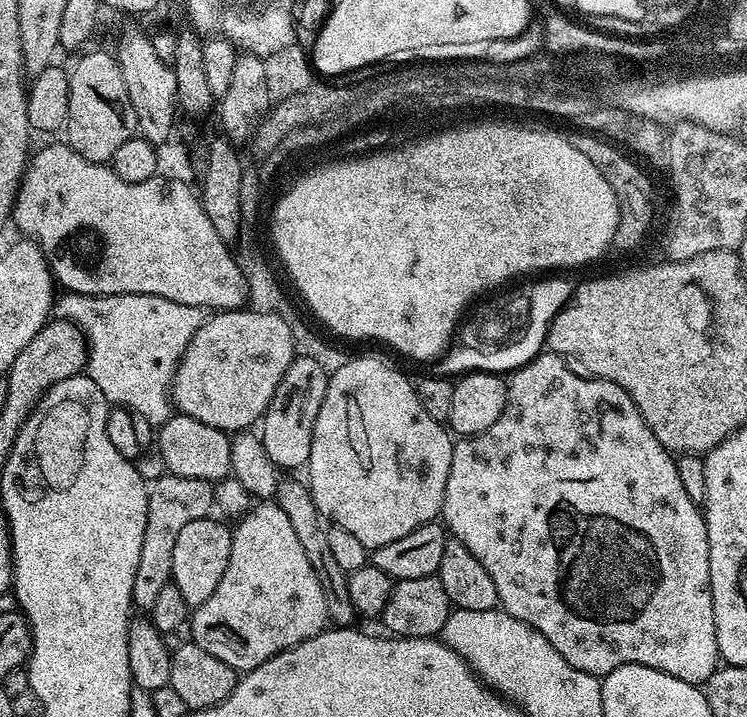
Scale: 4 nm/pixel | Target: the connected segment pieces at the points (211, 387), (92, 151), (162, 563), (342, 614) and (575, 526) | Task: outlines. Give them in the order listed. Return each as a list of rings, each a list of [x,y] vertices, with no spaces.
[[[220,310],[213,315],[213,322],[208,324],[206,328],[200,328],[194,334],[194,338],[190,338],[190,342],[186,346],[186,350],[182,354],[180,364],[176,367],[176,373],[172,379],[172,403],[177,413],[194,418],[198,422],[206,422],[206,426],[214,426],[218,430],[227,432],[229,434],[241,433],[245,430],[251,429],[252,423],[259,421],[265,410],[270,406],[270,402],[274,398],[274,390],[278,390],[278,382],[282,382],[282,374],[286,374],[286,370],[290,366],[290,362],[295,360],[298,353],[291,347],[291,337],[293,325],[284,321],[281,313],[252,310]]]
[[[85,51],[80,61],[70,68],[70,114],[66,125],[66,143],[91,163],[111,161],[114,150],[137,131],[134,106],[126,94],[126,82],[115,55],[108,52]]]
[[[163,474],[148,484],[146,506],[146,534],[142,538],[142,554],[138,554],[138,574],[134,574],[132,591],[133,609],[150,610],[158,602],[158,594],[172,583],[174,566],[174,541],[189,522],[198,522],[213,511],[213,485],[202,478],[182,478]]]
[[[288,474],[278,480],[274,495],[275,503],[279,504],[282,510],[286,510],[286,518],[290,518],[290,526],[294,526],[299,544],[302,545],[310,566],[314,566],[314,574],[318,574],[318,582],[322,582],[329,621],[336,626],[351,625],[357,619],[357,615],[348,593],[348,577],[342,570],[342,566],[338,566],[338,561],[330,551],[328,528],[322,523],[320,511],[314,506],[314,498],[310,494],[307,483],[303,479],[295,480],[292,476],[295,475]]]
[[[541,351],[533,360],[515,369],[507,377],[507,382],[508,401],[498,422],[494,422],[490,430],[482,430],[482,434],[466,436],[453,443],[450,478],[446,478],[442,509],[442,520],[447,531],[462,541],[466,550],[470,550],[482,566],[486,566],[486,574],[490,574],[494,590],[498,590],[499,607],[538,630],[538,634],[542,634],[546,642],[550,642],[550,646],[554,646],[554,650],[570,662],[570,666],[603,678],[618,666],[641,664],[687,684],[707,684],[721,663],[710,590],[708,535],[701,505],[690,502],[690,494],[682,490],[682,478],[678,478],[673,453],[664,448],[658,438],[654,438],[650,426],[646,426],[630,394],[626,394],[622,386],[613,380],[589,378],[569,368],[563,357],[554,352]]]

